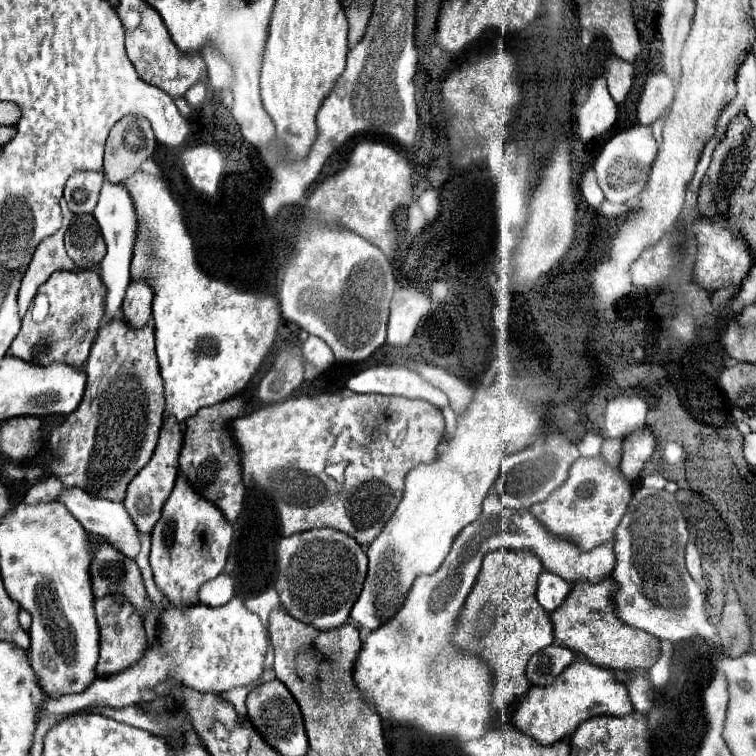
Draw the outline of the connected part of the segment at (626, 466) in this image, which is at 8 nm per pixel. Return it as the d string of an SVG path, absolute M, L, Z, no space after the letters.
M639 430L629 434L623 440L623 460L621 460L621 472L627 478L637 478L643 464L649 460L649 456L655 450L655 436L649 430Z

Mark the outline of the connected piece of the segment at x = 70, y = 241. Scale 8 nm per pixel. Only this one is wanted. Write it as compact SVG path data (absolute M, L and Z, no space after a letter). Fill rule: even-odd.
M91 214L73 216L65 234L65 248L77 268L89 270L99 266L99 260L105 256L105 242Z

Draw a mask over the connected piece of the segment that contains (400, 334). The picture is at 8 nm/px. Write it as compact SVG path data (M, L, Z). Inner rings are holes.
M399 288L391 300L387 342L405 346L413 338L419 320L429 312L431 298L419 288Z

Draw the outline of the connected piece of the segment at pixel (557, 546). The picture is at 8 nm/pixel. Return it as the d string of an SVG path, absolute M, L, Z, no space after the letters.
M491 492L483 502L481 516L461 530L441 568L435 574L419 576L403 606L397 610L397 616L363 640L353 664L357 690L379 718L393 726L409 726L419 734L455 738L459 742L481 738L491 728L495 712L491 706L493 670L479 656L457 648L453 644L453 632L479 574L483 554L505 546L515 552L531 550L541 558L545 570L571 584L579 580L601 582L611 576L617 564L613 544L601 544L589 552L581 552L577 544L549 536L545 526L529 510L509 510L497 500L497 492Z

